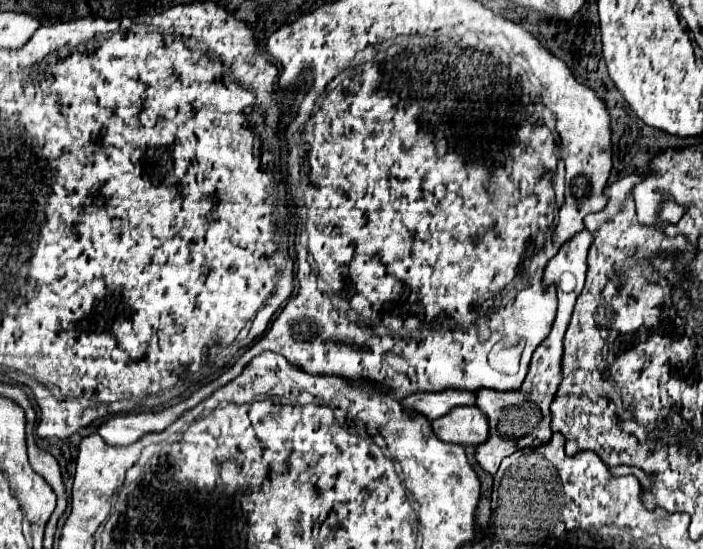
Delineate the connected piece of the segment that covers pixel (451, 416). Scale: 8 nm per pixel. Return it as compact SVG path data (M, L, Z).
M477 406L453 408L445 416L431 422L431 428L437 438L443 442L479 446L489 436L489 422Z

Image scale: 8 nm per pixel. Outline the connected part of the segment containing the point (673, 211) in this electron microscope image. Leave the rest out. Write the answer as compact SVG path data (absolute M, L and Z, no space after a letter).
M665 196L665 200L661 200L661 220L669 224L677 224L677 220L681 220L683 214L685 214L685 206L679 206L671 196Z

